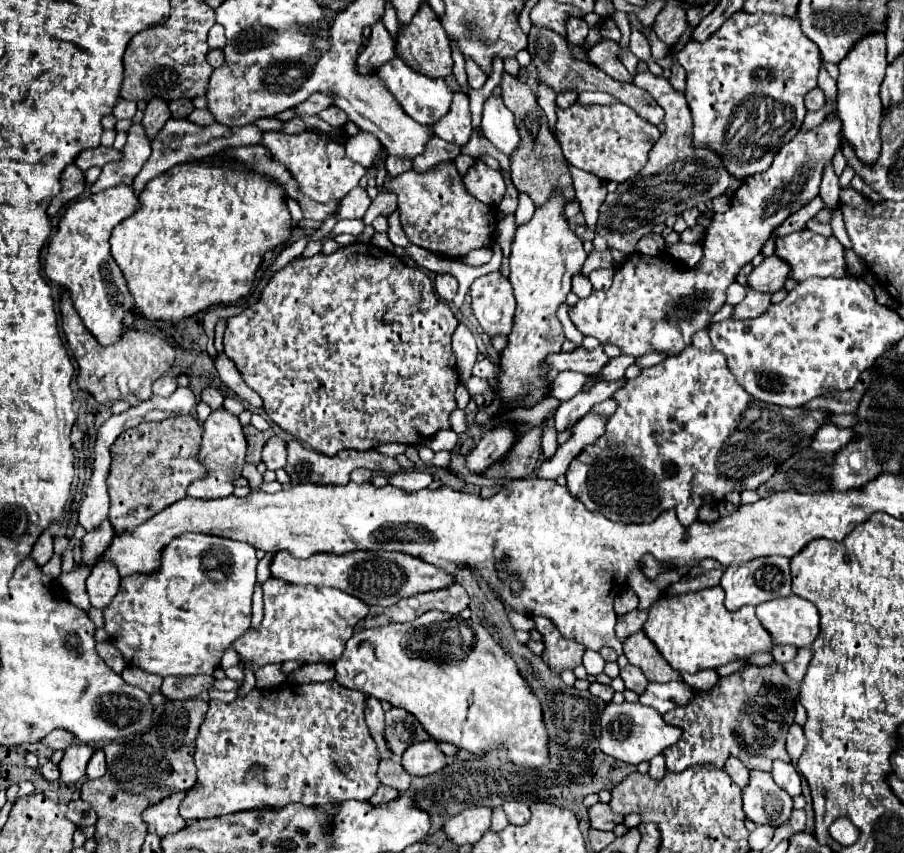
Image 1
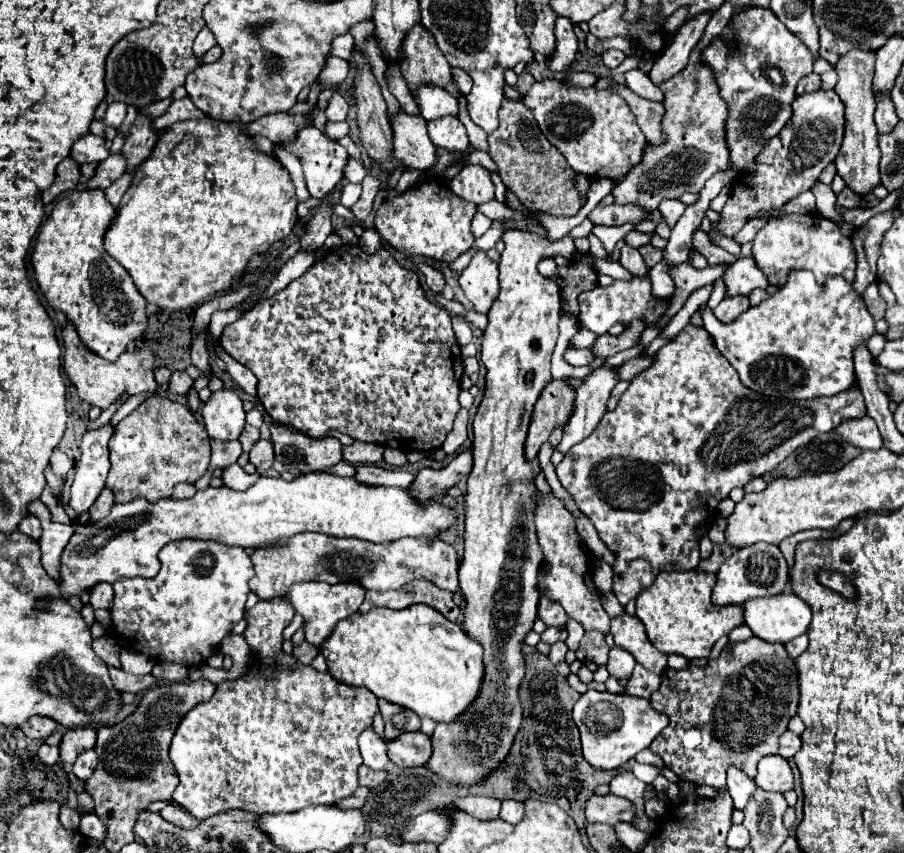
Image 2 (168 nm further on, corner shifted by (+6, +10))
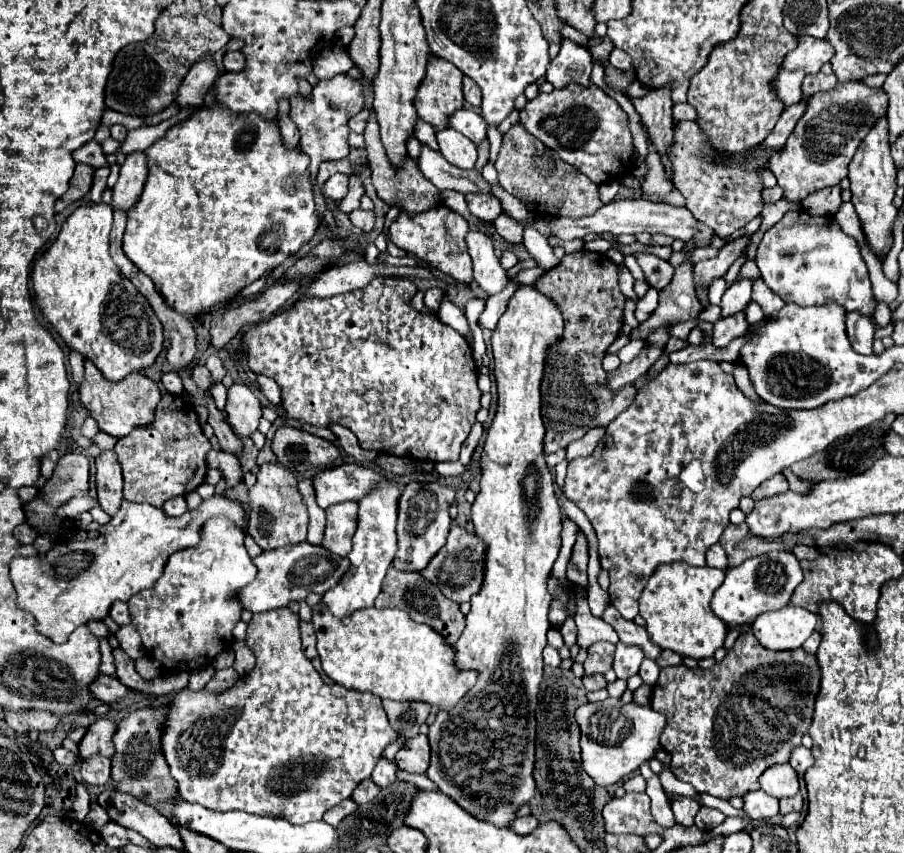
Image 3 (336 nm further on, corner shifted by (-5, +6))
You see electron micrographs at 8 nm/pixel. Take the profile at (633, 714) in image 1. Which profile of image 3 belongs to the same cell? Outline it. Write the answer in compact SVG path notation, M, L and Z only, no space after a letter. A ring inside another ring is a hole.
M617 698L587 702L575 712L575 718L581 726L583 768L593 776L597 786L613 786L649 760L659 750L659 738L667 726L665 714L651 706L639 706L635 702L623 704Z

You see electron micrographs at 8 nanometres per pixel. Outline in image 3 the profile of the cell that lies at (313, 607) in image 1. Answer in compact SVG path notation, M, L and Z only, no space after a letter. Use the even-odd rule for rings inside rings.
M389 480L385 486L379 486L369 498L363 498L359 502L359 526L353 534L353 550L349 552L351 568L347 578L343 578L333 590L323 594L321 604L335 616L335 618L347 618L353 612L361 608L371 608L377 594L381 592L381 582L393 562L393 556L397 554L397 500L401 496L401 490L397 488L397 482Z

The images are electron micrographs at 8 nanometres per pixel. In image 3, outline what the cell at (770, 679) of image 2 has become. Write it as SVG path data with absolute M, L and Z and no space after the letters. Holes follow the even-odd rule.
M743 632L743 634L737 638L735 646L727 652L727 656L725 656L721 662L717 662L713 668L709 668L709 670L689 668L689 666L685 666L685 664L673 666L673 668L661 668L659 682L657 682L657 686L653 686L651 706L653 706L657 712L661 712L661 714L665 714L665 716L669 718L669 726L665 728L665 734L661 734L661 746L663 746L663 750L669 752L669 756L671 756L671 770L675 772L675 776L677 776L679 780L683 780L683 782L689 782L697 792L707 792L707 794L717 796L717 798L743 796L743 794L747 794L749 790L757 790L757 788L759 788L759 776L761 776L769 766L779 764L779 762L787 762L791 750L801 744L803 734L805 734L805 732L809 730L809 726L811 726L813 702L815 702L817 690L819 690L819 678L815 678L815 676L819 676L819 672L817 672L815 664L811 664L811 662L815 662L815 660L813 660L811 654L807 654L803 648L801 648L801 650L773 652L773 650L763 648L763 646L759 644L759 640L753 636L753 632ZM741 694L749 694L749 696L751 696L753 700L757 700L757 702L737 702L737 696L741 696ZM753 694L773 694L773 696L771 696L771 698L759 698L759 696L753 696ZM761 700L765 700L767 704L763 704ZM773 708L783 710L783 714L771 714L769 710L773 710ZM741 718L743 718L745 722L741 722Z

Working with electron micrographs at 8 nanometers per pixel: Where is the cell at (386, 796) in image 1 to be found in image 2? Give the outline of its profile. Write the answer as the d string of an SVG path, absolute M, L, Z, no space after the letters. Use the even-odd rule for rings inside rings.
M358 788L354 790L354 794L350 794L350 798L342 798L342 802L336 802L338 808L360 808L366 802L366 796L370 794L370 788Z

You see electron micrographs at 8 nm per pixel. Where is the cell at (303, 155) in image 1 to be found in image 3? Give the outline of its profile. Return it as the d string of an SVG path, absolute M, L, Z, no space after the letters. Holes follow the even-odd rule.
M333 174L323 184L323 194L331 202L339 202L341 196L347 194L347 176L345 174Z

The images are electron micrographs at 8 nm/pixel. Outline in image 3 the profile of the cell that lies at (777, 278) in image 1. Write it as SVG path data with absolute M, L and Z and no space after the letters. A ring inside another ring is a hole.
M739 278L733 286L729 286L723 294L721 300L721 316L737 314L745 310L745 306L751 302L751 292L753 292L753 282L751 278Z

